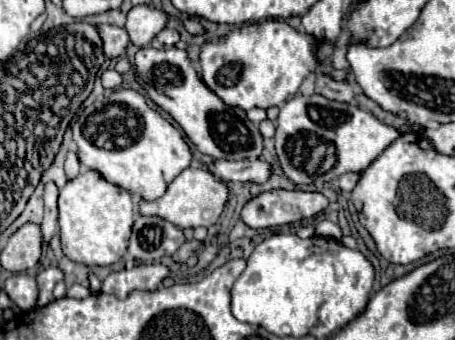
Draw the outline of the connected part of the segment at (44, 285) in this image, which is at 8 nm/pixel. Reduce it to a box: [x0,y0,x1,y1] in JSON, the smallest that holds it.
[35,268,63,308]

